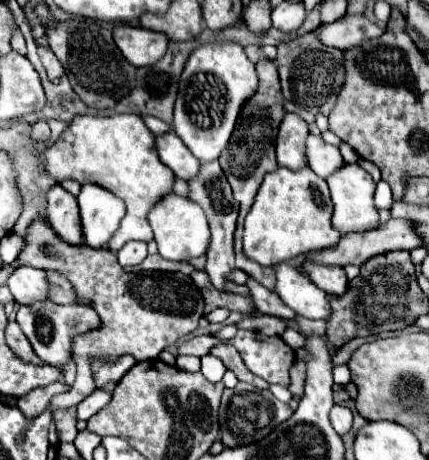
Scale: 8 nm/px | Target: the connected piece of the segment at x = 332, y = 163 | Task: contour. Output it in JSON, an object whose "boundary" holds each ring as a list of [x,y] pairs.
{"boundary":[[[309,135],[307,139],[307,163],[323,179],[327,179],[329,173],[337,171],[341,165],[345,165],[339,147],[327,145],[321,137],[315,135]]]}

